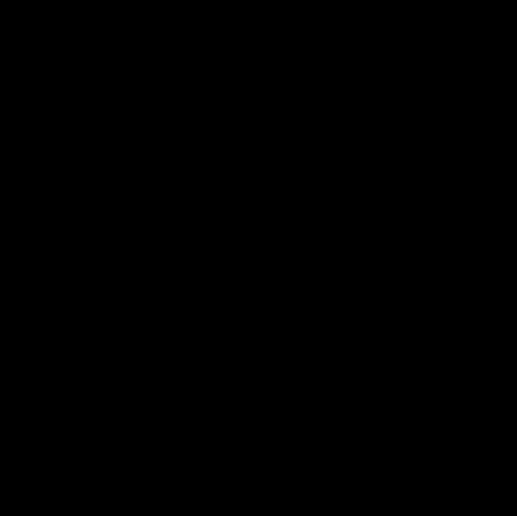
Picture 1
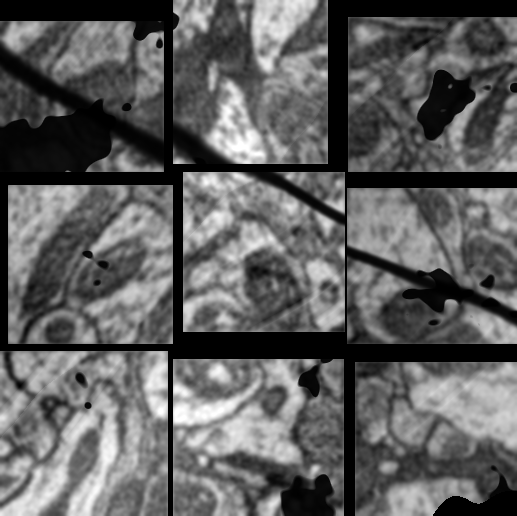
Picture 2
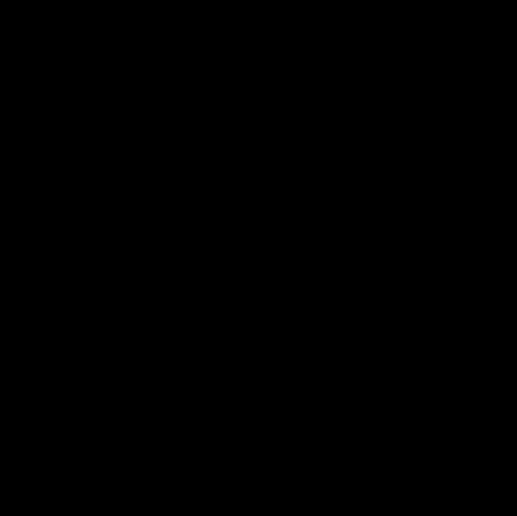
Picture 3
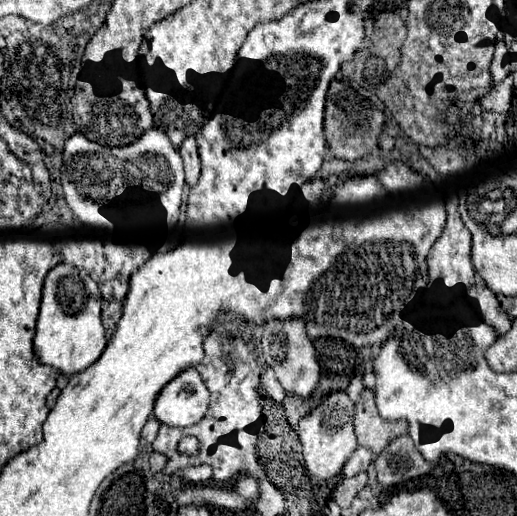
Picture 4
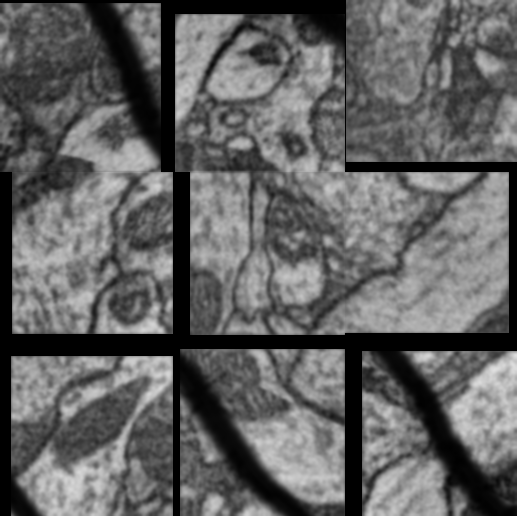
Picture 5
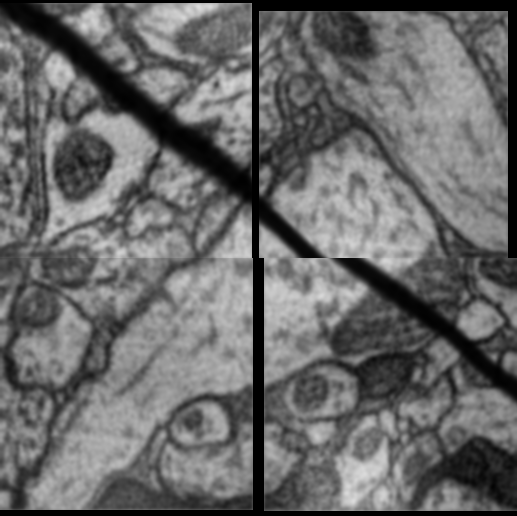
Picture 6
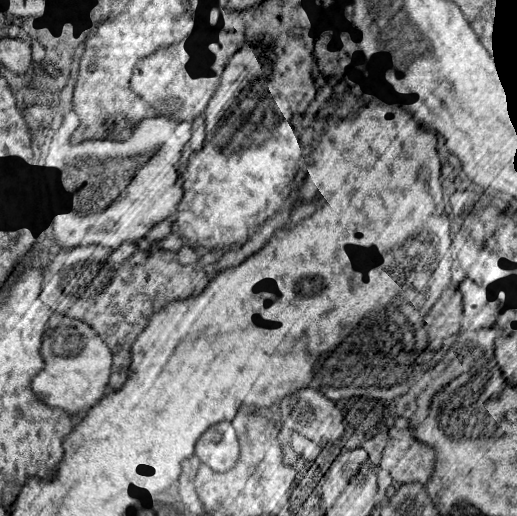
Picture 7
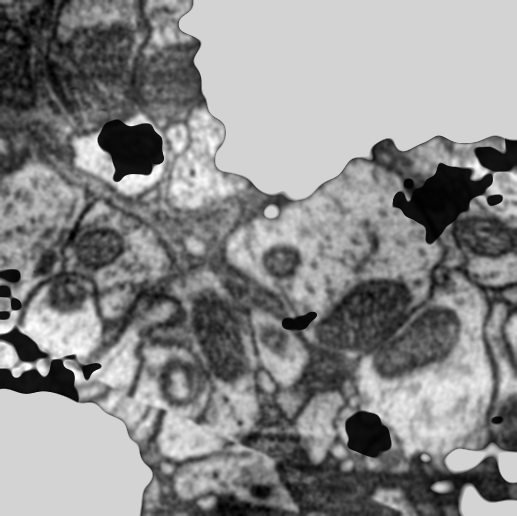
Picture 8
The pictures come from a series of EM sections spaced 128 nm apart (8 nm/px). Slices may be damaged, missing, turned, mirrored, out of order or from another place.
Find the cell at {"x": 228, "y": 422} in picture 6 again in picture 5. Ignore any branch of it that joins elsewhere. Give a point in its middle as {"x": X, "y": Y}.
{"x": 237, "y": 80}

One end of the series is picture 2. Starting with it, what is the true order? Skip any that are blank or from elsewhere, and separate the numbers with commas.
2, 8, 5, 4, 7, 6

